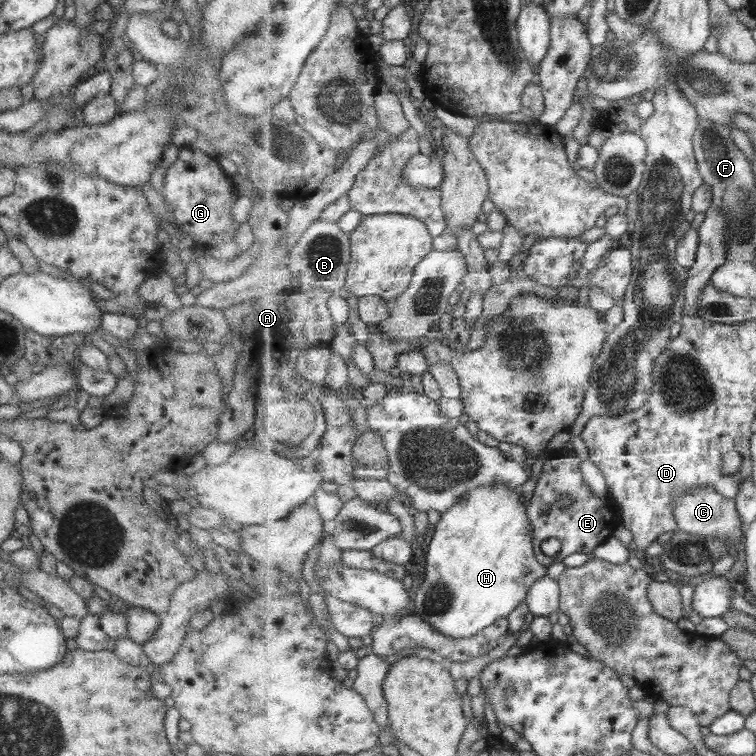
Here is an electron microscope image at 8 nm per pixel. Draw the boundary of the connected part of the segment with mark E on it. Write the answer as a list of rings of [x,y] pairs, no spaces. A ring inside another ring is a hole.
[[[554,453],[543,464],[542,475],[536,484],[534,496],[529,501],[528,515],[531,524],[534,524],[534,551],[543,566],[563,562],[567,556],[575,552],[594,554],[594,550],[600,544],[605,544],[614,536],[614,532],[624,525],[612,500],[591,492],[591,488],[583,480],[581,461],[579,456],[572,453]],[[561,497],[571,498],[572,504],[558,508],[558,500]],[[553,537],[561,542],[561,549],[556,556],[549,557],[541,552],[541,544],[543,540]]]

